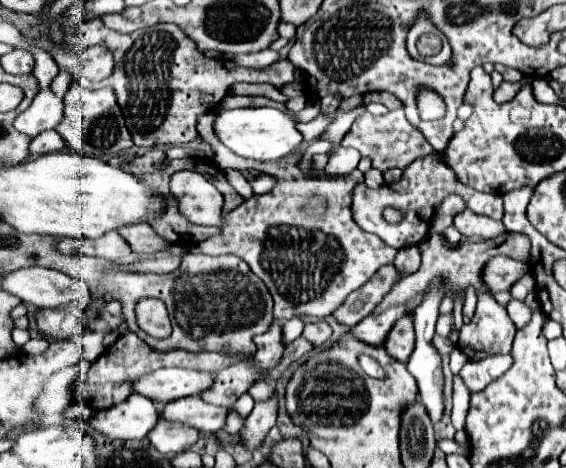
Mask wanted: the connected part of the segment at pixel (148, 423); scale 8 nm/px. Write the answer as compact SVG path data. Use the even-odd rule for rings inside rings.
M129 395L115 407L97 411L89 425L109 439L143 439L159 421L155 403L143 395Z

